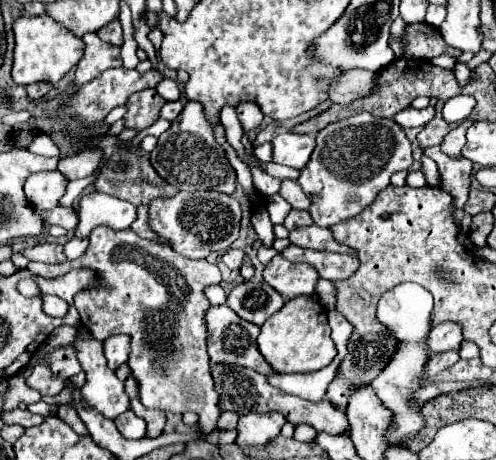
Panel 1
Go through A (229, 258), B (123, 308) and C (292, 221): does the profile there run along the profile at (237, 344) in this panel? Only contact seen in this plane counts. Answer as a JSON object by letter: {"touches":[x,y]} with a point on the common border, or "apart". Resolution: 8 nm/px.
{"A":"apart","B":{"touches":[207,334]},"C":"apart"}

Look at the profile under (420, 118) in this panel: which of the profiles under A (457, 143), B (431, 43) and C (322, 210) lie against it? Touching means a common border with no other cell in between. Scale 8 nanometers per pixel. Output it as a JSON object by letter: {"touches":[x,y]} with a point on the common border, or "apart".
{"A":"apart","B":"apart","C":{"touches":[398,124]}}

